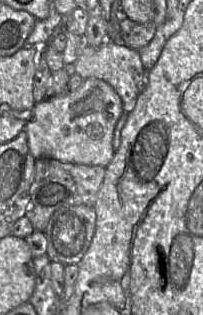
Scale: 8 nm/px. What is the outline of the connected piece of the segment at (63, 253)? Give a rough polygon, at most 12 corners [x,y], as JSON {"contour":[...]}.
{"contour":[[94,206],[59,208],[44,230],[48,257],[78,265],[91,244]]}

